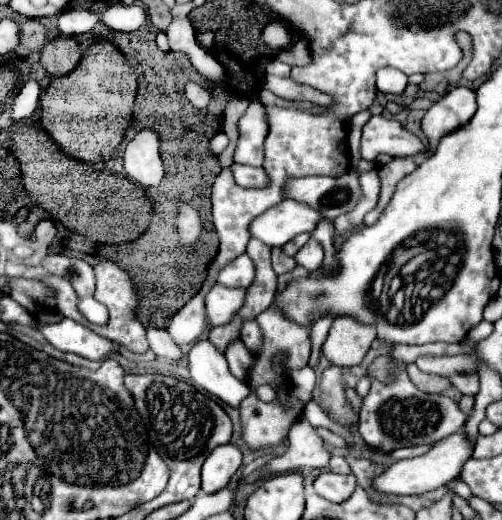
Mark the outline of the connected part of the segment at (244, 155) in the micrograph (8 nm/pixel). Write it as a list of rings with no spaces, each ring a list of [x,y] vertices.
[[[254,102],[248,112],[238,120],[238,146],[234,152],[234,162],[262,166],[264,158],[264,138],[268,134],[268,124],[264,116],[264,108]]]

